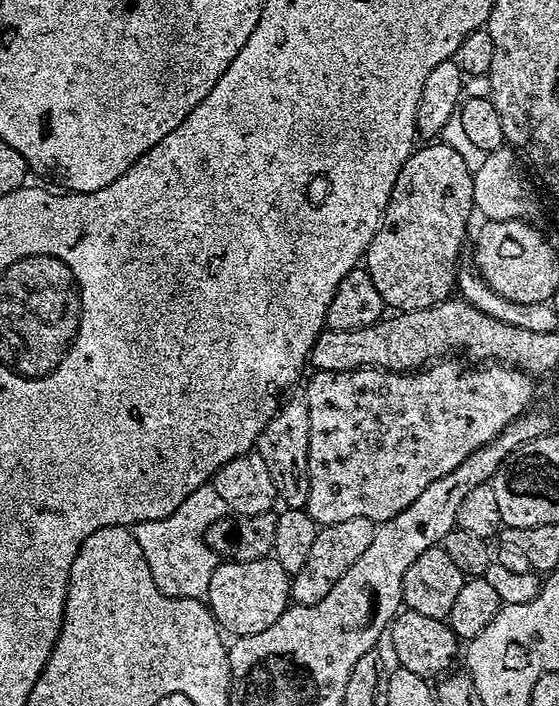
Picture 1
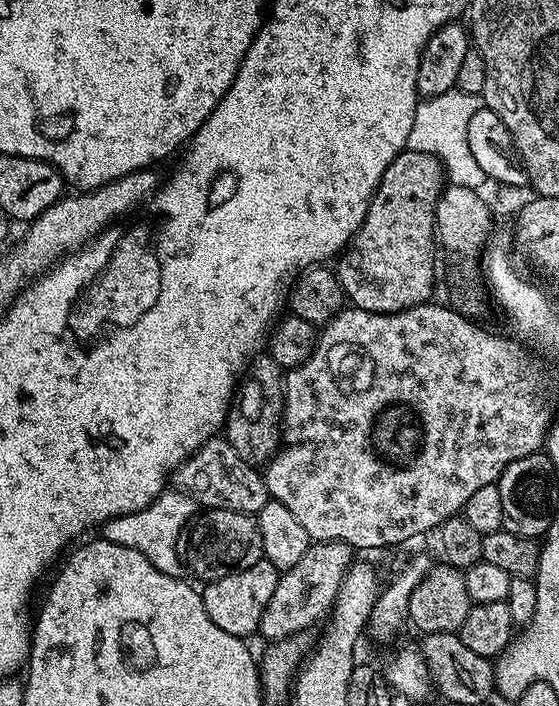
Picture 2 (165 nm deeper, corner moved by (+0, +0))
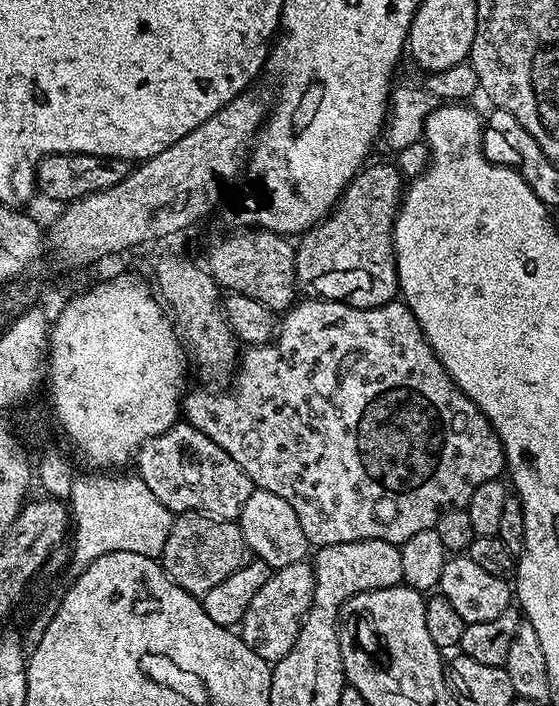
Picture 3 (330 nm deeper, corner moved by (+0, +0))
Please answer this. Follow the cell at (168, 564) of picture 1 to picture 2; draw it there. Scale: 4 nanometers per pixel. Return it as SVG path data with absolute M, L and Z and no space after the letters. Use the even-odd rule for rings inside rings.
M165 490L150 506L134 514L126 514L109 520L103 525L102 536L110 542L118 542L118 546L130 546L130 550L138 550L138 554L142 554L142 558L146 558L154 567L162 570L162 574L180 576L182 552L180 556L176 547L180 544L180 535L183 532L185 535L186 529L193 523L197 512L198 505L191 496L179 490Z

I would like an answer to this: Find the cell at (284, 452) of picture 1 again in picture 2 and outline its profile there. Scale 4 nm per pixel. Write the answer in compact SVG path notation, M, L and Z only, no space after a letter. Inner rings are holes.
M260 354L247 365L238 384L238 395L228 409L226 439L244 460L260 466L272 459L282 432L285 373L271 356ZM228 432L228 433L227 433ZM261 463L261 464L260 464Z

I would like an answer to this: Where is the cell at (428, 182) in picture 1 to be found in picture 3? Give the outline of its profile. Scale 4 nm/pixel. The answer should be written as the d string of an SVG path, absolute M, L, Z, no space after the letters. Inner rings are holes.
M395 163L371 164L356 173L332 211L295 245L296 282L305 297L340 300L353 308L381 308L397 299L400 283L392 228L406 180Z

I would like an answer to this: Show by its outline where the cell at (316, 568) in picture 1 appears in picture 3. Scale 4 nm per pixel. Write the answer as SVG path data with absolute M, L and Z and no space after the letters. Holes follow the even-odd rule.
M299 560L290 566L275 569L272 576L258 590L258 595L250 602L246 614L238 625L238 634L258 654L258 658L269 662L282 659L290 654L290 646L298 638L298 630L310 610L310 602L314 602L314 574L311 563Z

